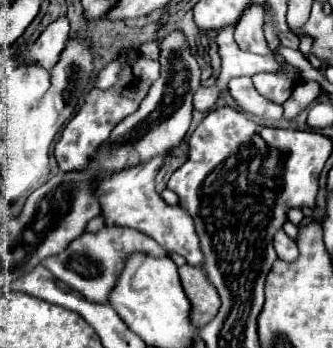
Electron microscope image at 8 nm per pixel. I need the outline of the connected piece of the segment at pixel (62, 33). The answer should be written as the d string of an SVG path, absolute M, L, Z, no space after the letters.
M57 18L53 24L49 24L43 30L43 34L31 46L31 50L29 50L29 54L27 54L27 58L25 58L23 64L51 70L57 64L59 54L65 48L67 34L69 34L69 22L67 22L67 18Z

